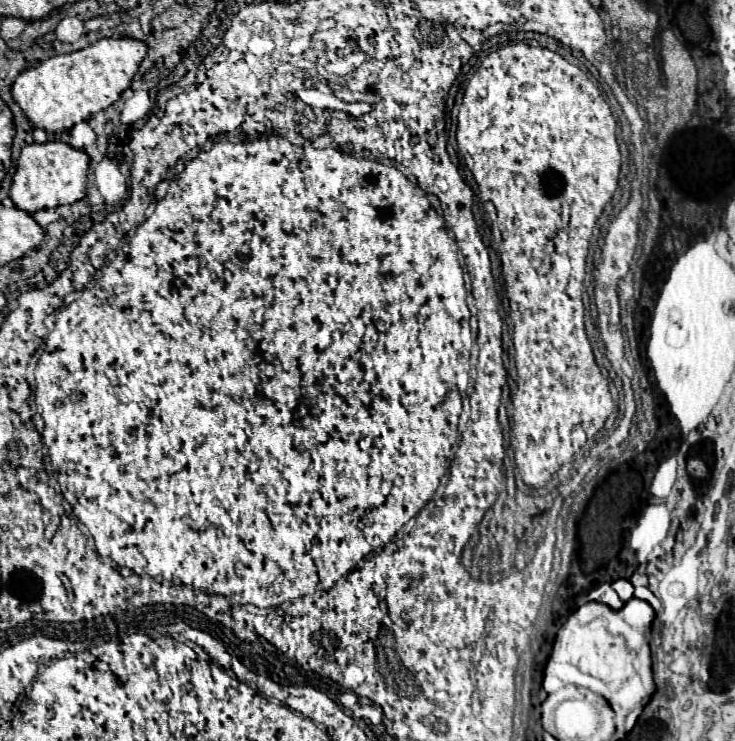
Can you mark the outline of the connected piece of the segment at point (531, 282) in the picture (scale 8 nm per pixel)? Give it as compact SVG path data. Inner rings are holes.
M512 44L504 46L492 54L488 54L480 68L474 72L474 76L468 82L468 88L464 92L460 112L458 112L458 128L456 128L456 142L458 142L458 152L464 158L466 166L474 174L474 180L478 182L478 197L483 208L491 221L498 218L498 223L492 223L492 235L502 238L498 250L500 250L500 260L502 260L502 274L504 277L506 294L510 304L510 318L513 324L512 342L515 352L514 362L518 368L518 390L512 396L514 404L514 438L518 440L518 448L514 450L514 460L516 468L524 480L526 486L530 488L542 488L550 482L550 478L560 470L562 464L570 462L572 456L592 438L598 430L604 428L606 418L614 410L614 400L608 388L606 376L600 372L594 352L590 346L590 340L584 332L584 304L582 304L582 282L586 274L586 256L588 256L588 246L590 246L590 236L596 226L596 220L600 218L604 206L610 202L618 188L618 174L620 174L620 150L616 142L616 122L612 118L612 112L602 98L600 90L590 82L590 78L574 64L566 62L562 56L548 48L540 46L528 46L528 44Z

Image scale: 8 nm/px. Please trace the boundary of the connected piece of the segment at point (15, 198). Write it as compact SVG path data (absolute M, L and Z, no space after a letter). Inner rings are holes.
M52 140L46 144L30 144L28 148L22 148L22 154L18 158L18 170L12 180L10 198L20 210L26 210L28 214L78 202L86 196L88 164L90 156L84 150L76 150L66 142Z

